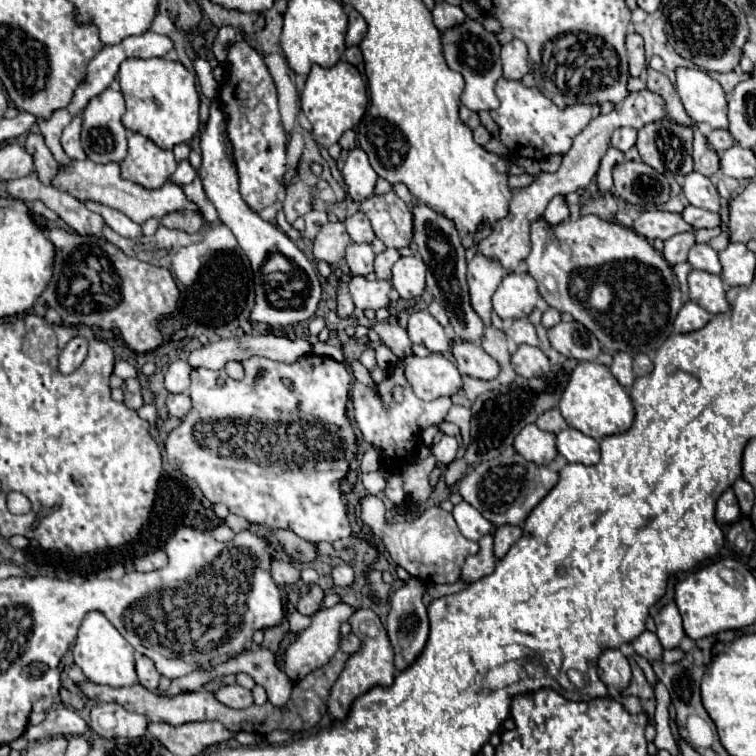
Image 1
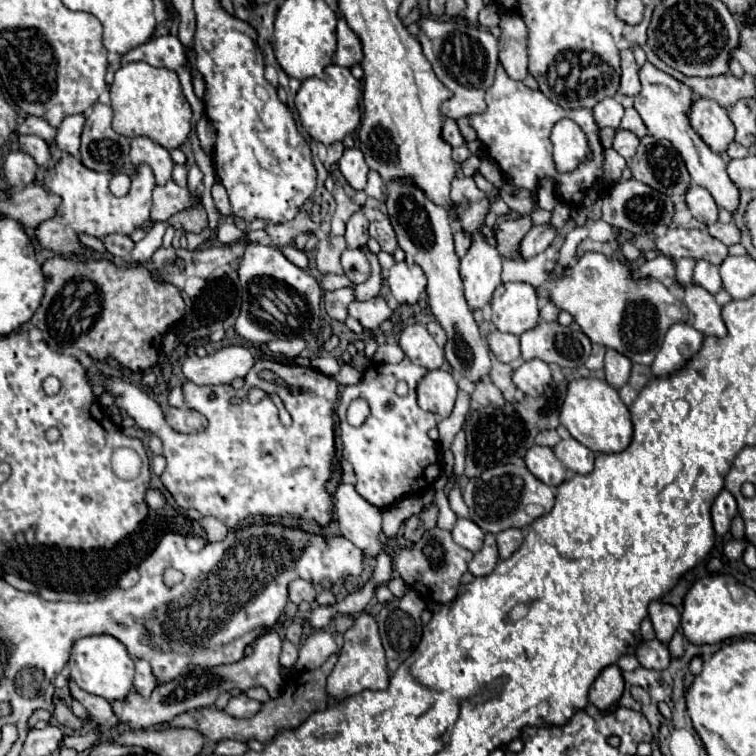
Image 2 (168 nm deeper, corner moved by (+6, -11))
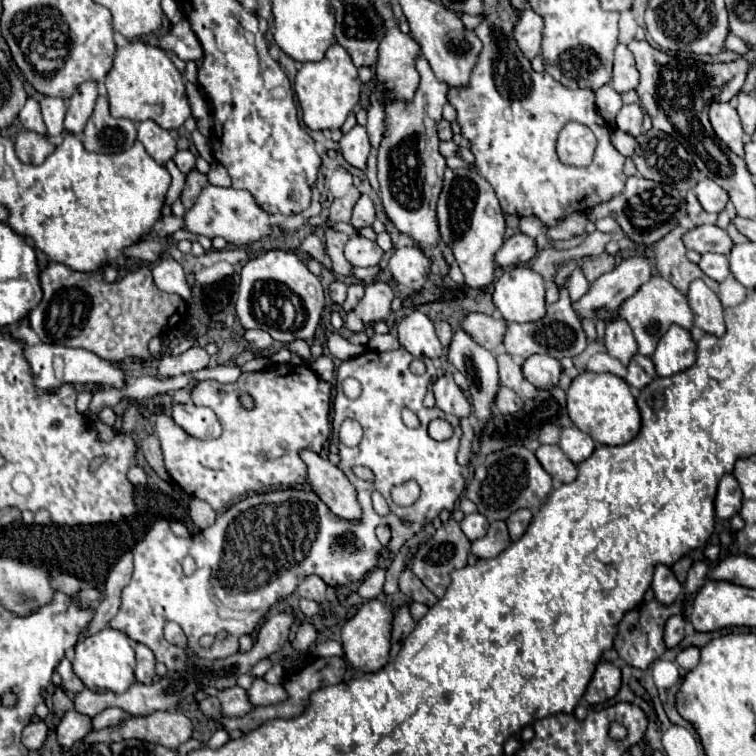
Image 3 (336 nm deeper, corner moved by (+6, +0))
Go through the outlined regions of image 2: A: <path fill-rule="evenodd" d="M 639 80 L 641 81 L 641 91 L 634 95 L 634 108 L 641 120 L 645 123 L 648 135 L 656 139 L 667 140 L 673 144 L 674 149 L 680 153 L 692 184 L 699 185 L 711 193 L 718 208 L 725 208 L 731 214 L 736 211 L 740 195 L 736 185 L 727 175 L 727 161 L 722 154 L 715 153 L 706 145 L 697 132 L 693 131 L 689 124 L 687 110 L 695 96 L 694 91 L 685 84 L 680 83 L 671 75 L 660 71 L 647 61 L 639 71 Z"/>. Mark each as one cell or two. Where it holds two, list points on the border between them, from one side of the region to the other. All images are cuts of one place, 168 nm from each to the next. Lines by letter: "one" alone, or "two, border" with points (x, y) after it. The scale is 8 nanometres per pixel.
A: one

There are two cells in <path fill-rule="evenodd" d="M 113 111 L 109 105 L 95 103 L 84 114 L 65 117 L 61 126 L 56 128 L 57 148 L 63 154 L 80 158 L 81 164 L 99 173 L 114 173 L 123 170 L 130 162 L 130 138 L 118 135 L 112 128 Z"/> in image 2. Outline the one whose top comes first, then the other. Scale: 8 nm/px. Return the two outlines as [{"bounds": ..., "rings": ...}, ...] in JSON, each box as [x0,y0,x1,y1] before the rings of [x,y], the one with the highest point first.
[{"bounds":[80,103,130,173],"rings":[[[95,103],[84,114],[86,120],[80,138],[81,164],[99,173],[122,171],[123,166],[130,162],[130,138],[113,131],[111,107]]]},{"bounds":[54,114,85,158],"rings":[[[85,114],[70,115],[63,119],[59,128],[56,128],[54,141],[63,154],[80,158],[80,138],[85,120]]]}]

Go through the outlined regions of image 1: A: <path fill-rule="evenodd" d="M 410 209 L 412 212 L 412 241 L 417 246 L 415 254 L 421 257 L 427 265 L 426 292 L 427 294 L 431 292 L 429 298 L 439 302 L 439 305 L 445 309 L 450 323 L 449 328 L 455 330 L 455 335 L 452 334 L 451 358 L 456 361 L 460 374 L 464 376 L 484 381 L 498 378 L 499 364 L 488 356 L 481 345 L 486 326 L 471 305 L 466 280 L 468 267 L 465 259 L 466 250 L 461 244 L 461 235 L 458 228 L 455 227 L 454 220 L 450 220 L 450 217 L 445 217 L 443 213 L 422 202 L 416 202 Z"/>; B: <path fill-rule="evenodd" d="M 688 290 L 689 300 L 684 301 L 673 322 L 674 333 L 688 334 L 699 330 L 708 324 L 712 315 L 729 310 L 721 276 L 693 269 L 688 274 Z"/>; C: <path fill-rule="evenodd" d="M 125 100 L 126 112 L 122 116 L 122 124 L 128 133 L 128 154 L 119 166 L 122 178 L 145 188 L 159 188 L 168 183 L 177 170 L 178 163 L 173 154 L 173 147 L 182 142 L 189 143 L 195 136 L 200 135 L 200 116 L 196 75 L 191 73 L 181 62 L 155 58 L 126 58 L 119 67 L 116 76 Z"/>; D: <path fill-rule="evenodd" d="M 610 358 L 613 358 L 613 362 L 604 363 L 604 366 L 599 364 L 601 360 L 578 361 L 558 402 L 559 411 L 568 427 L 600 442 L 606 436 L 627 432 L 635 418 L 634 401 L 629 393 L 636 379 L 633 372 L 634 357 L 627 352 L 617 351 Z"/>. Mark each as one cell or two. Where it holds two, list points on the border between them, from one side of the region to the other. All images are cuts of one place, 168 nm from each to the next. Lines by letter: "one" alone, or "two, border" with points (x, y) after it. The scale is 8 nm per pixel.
A: two, border (453, 339), (456, 338), (461, 342), (480, 343)
B: two, border (689, 300), (694, 301), (711, 315)
C: two, border (129, 132), (139, 131), (152, 139), (160, 147), (171, 149)
D: two, border (608, 364), (610, 373), (628, 390)

